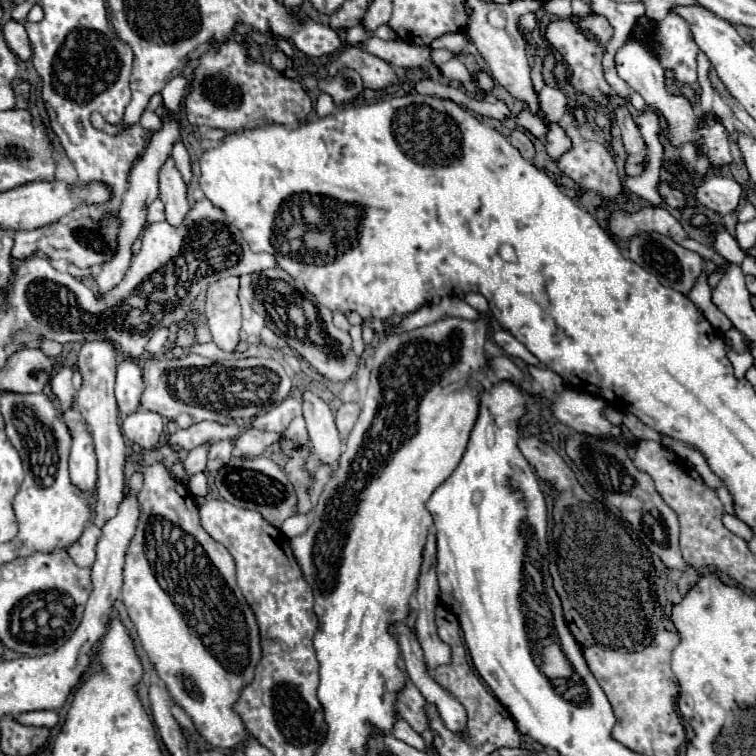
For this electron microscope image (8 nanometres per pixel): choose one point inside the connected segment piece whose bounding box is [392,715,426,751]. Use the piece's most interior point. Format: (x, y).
(402, 730)

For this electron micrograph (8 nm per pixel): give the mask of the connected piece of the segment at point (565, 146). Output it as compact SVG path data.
M550 125L546 141L548 141L546 151L552 157L552 161L558 161L562 157L562 153L570 149L570 139L566 137L566 133L564 133L564 129L560 125Z

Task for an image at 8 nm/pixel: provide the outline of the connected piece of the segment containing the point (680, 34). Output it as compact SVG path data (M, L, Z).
M668 13L656 25L656 53L664 69L674 71L674 79L682 83L696 83L696 57L700 53L688 23L676 13Z

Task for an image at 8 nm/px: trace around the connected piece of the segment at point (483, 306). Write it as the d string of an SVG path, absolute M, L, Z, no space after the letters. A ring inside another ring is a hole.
M468 293L465 295L465 301L475 308L480 314L487 314L489 303L480 293Z

